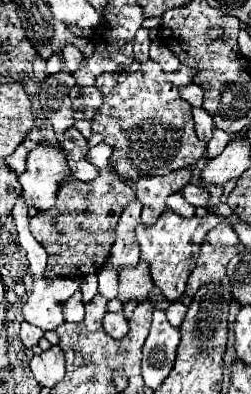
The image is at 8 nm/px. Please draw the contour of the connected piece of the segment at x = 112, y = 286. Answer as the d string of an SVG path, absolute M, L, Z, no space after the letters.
M107 267L99 273L99 293L105 297L105 299L115 299L117 297L117 273L115 269Z

